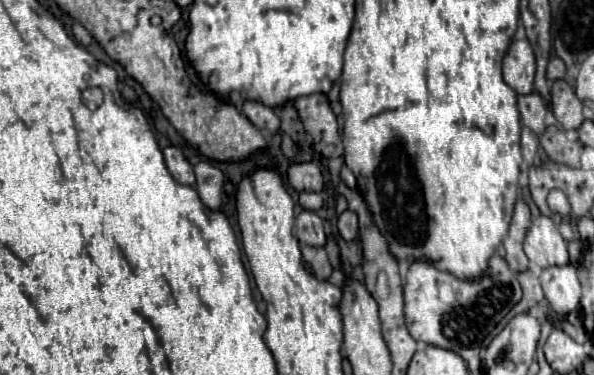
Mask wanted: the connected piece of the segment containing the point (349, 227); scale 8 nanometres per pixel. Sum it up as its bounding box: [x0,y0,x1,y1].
[337,210,359,240]

